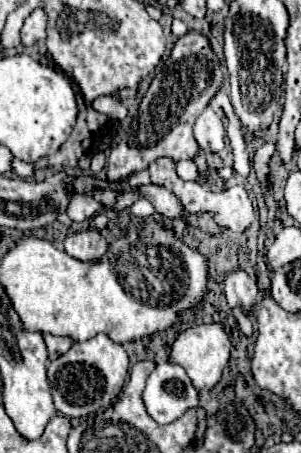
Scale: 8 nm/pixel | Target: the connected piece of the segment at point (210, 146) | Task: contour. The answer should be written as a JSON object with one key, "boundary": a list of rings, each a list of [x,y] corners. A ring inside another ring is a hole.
{"boundary":[[[210,106],[196,118],[194,136],[206,154],[214,154],[224,148],[224,124]]]}

